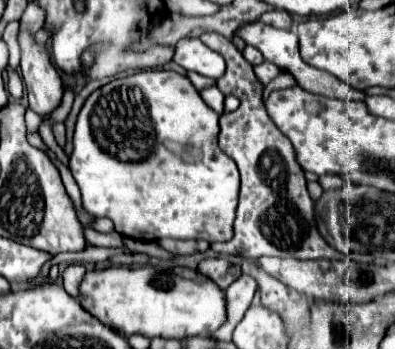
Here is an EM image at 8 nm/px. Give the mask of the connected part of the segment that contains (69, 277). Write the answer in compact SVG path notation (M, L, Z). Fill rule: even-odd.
M68 265L66 271L62 273L62 281L64 281L64 289L74 297L74 299L80 299L80 283L84 279L84 273L86 269L82 265Z

